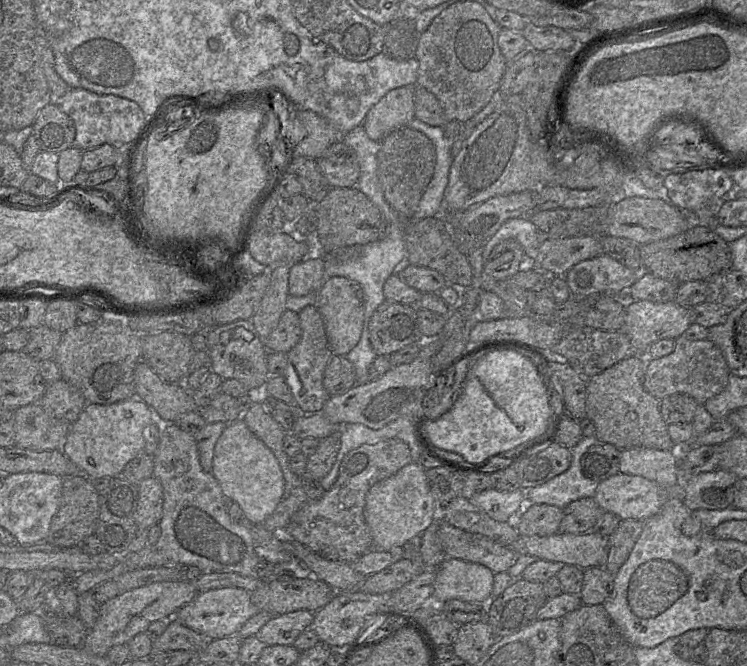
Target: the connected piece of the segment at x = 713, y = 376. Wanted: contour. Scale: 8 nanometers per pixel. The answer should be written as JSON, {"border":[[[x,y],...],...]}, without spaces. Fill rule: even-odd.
{"border":[[[683,335],[675,339],[674,350],[663,357],[647,359],[644,387],[661,400],[680,393],[693,397],[699,405],[720,394],[727,386],[730,370],[719,347],[711,340],[689,340]]]}

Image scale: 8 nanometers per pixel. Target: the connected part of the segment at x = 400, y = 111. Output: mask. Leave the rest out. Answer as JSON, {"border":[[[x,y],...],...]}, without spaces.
{"border":[[[403,86],[390,90],[368,111],[363,127],[369,138],[381,142],[393,131],[409,127],[414,118],[414,86]]]}

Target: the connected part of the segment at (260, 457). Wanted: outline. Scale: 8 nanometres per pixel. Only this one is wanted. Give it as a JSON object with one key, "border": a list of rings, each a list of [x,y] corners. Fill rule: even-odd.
{"border":[[[242,418],[227,424],[217,440],[211,473],[219,483],[223,495],[236,502],[243,511],[245,521],[254,525],[261,525],[273,513],[284,493],[284,476],[278,460],[271,449],[251,432]]]}

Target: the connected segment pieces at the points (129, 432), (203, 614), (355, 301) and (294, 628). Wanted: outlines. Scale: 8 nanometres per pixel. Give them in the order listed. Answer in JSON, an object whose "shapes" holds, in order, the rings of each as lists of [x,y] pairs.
{"shapes":[[[[137,397],[112,404],[87,403],[71,425],[61,451],[89,479],[121,477],[125,466],[144,451],[145,430],[151,422],[151,408]]],[[[225,587],[198,593],[192,602],[181,607],[172,618],[216,640],[237,634],[240,628],[258,611],[251,601],[250,592],[242,588]]],[[[343,276],[328,279],[319,290],[317,308],[324,321],[333,354],[347,355],[358,344],[365,320],[364,302],[358,298],[354,290],[354,282]]],[[[307,610],[275,615],[262,626],[255,636],[266,646],[293,646],[300,633],[311,628],[313,619],[314,613]]]]}

